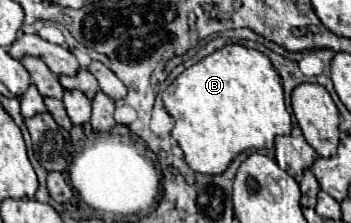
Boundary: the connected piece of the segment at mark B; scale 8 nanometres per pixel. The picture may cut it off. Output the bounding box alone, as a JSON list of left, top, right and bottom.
[166,45,292,175]

